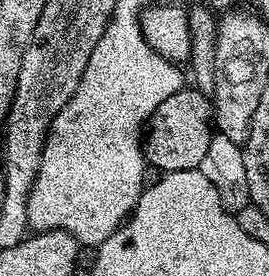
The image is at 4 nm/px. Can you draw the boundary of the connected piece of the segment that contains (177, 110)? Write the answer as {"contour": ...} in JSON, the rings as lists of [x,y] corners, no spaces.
{"contour":[[[197,88],[177,90],[164,100],[164,104],[160,104],[160,108],[156,108],[148,123],[144,134],[147,163],[153,169],[155,166],[158,172],[199,169],[201,160],[207,155],[209,142],[216,133],[213,121],[214,108],[207,95]]]}

